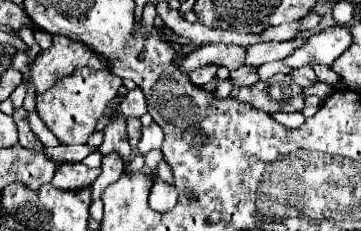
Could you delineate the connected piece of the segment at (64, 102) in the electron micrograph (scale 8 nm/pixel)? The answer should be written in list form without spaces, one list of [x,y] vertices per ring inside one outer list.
[[[76,68],[72,76],[60,80],[56,88],[48,90],[44,96],[38,96],[36,110],[60,144],[86,144],[88,136],[96,130],[96,124],[106,114],[108,102],[116,96],[122,86],[122,79],[108,70]]]

